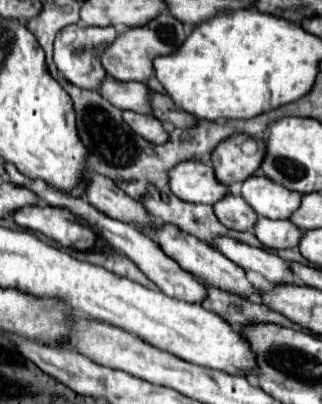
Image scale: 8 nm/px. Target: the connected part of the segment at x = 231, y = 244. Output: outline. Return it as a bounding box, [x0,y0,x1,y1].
[216,236,294,284]

